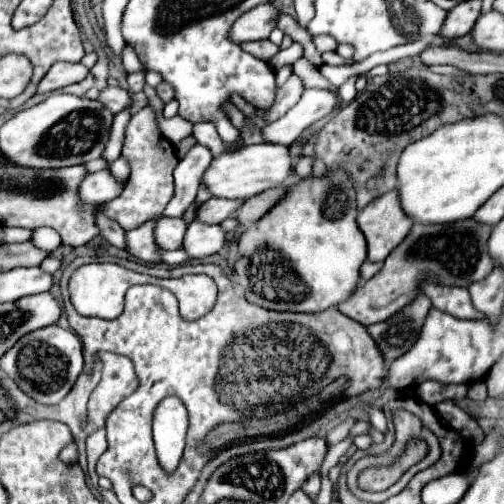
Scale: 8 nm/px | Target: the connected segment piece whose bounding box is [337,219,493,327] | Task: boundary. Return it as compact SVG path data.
M457 221L451 225L419 225L415 223L409 235L397 245L395 251L389 253L381 271L365 283L359 283L355 291L337 305L337 309L359 321L361 325L369 327L381 321L387 321L403 307L415 301L421 293L419 283L423 271L433 271L439 285L445 287L469 287L471 283L481 281L493 271L491 257L487 257L487 237L491 227L479 225L475 221Z

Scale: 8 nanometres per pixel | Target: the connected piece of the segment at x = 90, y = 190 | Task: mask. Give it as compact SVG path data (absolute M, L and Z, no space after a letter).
M103 169L103 171L91 173L83 179L77 195L79 195L81 203L95 207L95 205L103 205L103 203L115 199L121 193L121 189L123 189L123 185L113 179L111 171Z

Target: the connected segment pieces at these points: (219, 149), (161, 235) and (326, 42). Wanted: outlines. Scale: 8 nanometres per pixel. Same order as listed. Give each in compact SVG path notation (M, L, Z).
M201 121L201 123L195 123L193 125L193 137L203 143L206 147L209 147L213 157L217 157L217 153L223 153L223 151L229 151L229 149L235 149L241 145L241 139L233 145L233 147L227 147L221 139L219 139L219 134L215 125L211 121Z
M159 217L155 223L155 229L153 229L153 237L155 237L157 245L163 249L181 249L185 229L187 229L187 225L183 223L183 219Z
M319 35L319 37L313 37L313 43L315 43L315 47L317 47L319 53L335 51L335 47L337 47L337 41L335 41L331 35Z

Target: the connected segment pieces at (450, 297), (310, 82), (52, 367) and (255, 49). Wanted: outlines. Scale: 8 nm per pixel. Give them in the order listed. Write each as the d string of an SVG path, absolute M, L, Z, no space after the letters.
M423 281L421 289L437 309L451 313L457 319L487 319L485 313L471 305L467 289L443 289L431 281Z
M301 57L295 65L293 65L293 73L301 77L305 89L331 89L329 81L325 81L325 77L319 73L319 69L315 65L311 65L305 57Z
M49 325L21 337L11 351L1 357L1 369L19 385L19 389L23 389L23 393L43 405L55 405L67 397L83 369L83 347L73 331Z
M263 39L263 41L251 41L251 43L241 43L241 49L247 51L247 53L251 53L251 55L255 55L261 61L269 61L279 51L279 47L273 45L271 41L267 41L267 39Z

